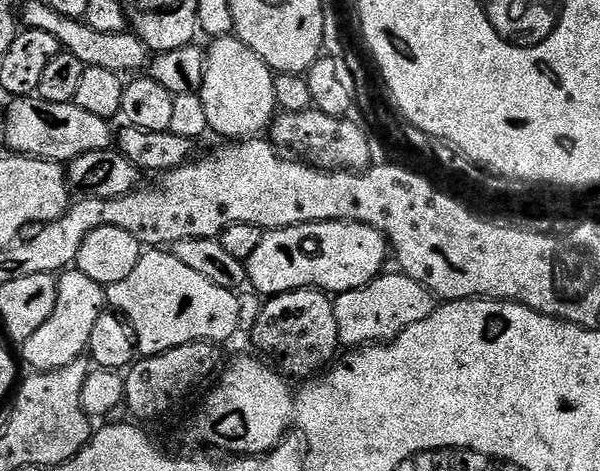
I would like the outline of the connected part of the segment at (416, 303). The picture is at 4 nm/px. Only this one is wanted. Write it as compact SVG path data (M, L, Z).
M385 273L374 278L368 286L338 295L334 303L340 343L355 342L351 344L360 347L390 342L405 328L409 328L409 324L417 324L428 318L437 305L431 291L417 284L417 280Z

